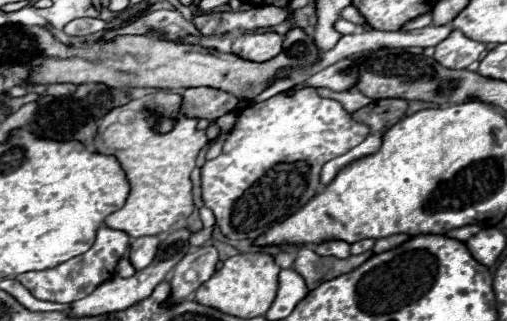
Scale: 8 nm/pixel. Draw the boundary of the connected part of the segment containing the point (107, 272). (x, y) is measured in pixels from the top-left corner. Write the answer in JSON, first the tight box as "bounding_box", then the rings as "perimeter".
{"bounding_box":[17,226,129,302],"perimeter":[[[101,226],[97,230],[97,238],[93,242],[93,246],[77,256],[71,258],[51,270],[41,270],[41,272],[25,272],[21,276],[17,276],[17,280],[39,300],[51,300],[51,302],[75,302],[87,294],[91,294],[99,284],[103,284],[105,280],[109,280],[115,274],[115,266],[119,262],[119,258],[125,254],[129,246],[129,236],[121,230],[113,230],[107,226]]]}

